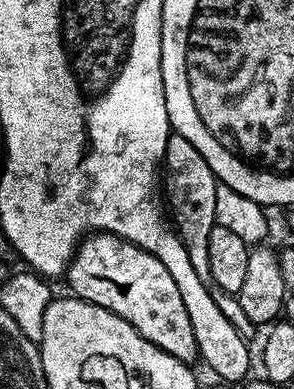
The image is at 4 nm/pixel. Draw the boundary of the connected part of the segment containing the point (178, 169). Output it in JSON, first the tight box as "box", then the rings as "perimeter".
{"box":[164,133,258,341],"perimeter":[[[172,133],[165,145],[164,164],[164,195],[170,212],[170,217],[175,231],[181,238],[182,244],[188,250],[188,257],[196,270],[196,275],[212,293],[224,317],[228,319],[242,337],[247,341],[253,338],[258,331],[257,324],[246,316],[241,308],[237,296],[227,293],[214,284],[208,256],[209,234],[217,226],[216,215],[216,189],[218,182],[211,171],[211,167],[201,156],[200,151],[187,138]]]}

